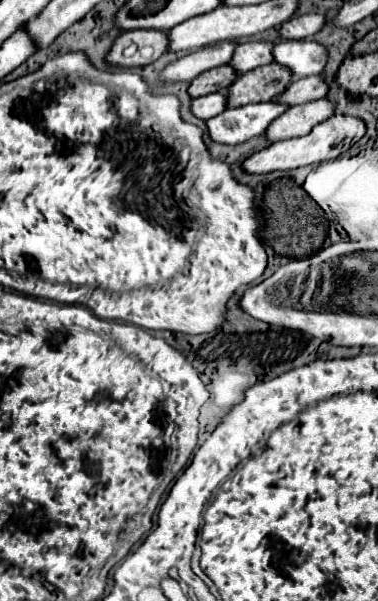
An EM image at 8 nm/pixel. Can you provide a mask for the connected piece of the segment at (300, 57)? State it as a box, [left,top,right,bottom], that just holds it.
[273,41,327,77]

